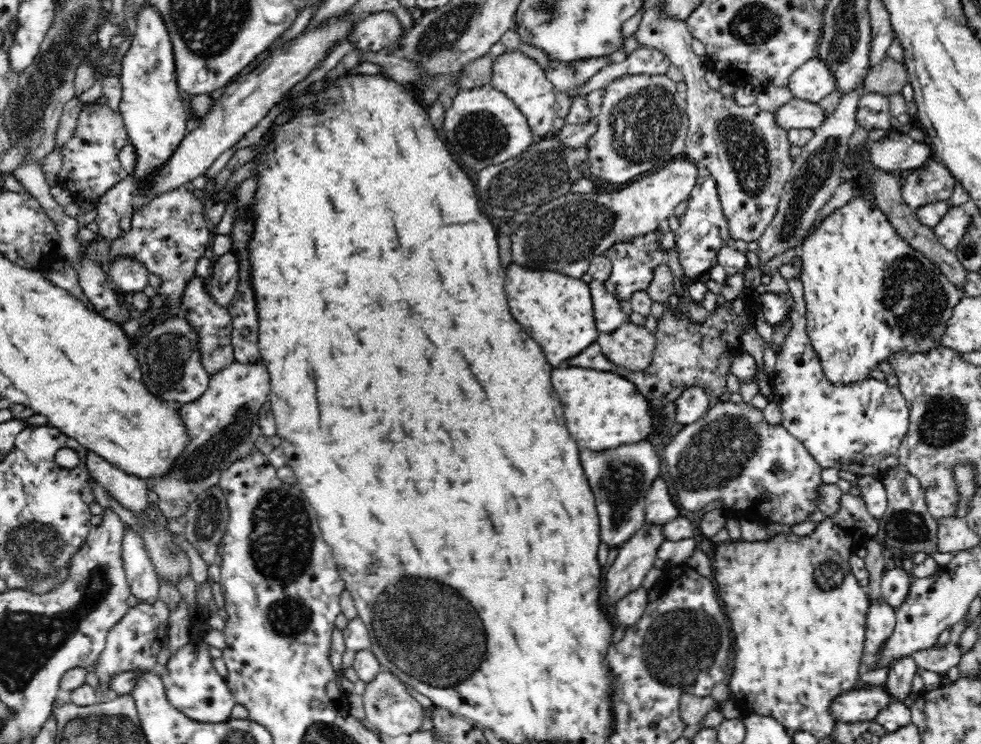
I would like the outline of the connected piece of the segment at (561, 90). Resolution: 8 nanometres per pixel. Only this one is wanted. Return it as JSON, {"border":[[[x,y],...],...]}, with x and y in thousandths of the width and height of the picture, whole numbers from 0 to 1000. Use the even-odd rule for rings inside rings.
{"border":[[[613,77],[599,81],[584,82],[579,86],[563,83],[557,93],[557,105],[565,114],[567,125],[571,129],[595,113],[613,91],[624,86],[621,78]]]}

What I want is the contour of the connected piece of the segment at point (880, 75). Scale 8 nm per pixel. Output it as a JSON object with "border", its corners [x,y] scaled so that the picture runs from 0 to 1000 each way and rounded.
{"border":[[[901,78],[894,89],[889,90],[880,110],[882,124],[897,125],[906,130],[917,125],[926,112],[927,99],[917,83],[909,78]]]}

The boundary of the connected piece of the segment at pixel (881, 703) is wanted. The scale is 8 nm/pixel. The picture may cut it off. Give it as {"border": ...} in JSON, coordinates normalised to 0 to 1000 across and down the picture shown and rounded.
{"border":[[[878,919],[875,925],[859,930],[846,946],[846,961],[850,970],[873,972],[891,968],[897,954],[905,952],[911,937],[900,921]]]}

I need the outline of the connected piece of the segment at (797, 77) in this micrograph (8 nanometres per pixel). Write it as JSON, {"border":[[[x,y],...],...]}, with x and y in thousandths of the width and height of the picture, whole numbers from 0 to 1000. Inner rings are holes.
{"border":[[[832,75],[807,98],[802,117],[813,133],[835,138],[852,122],[852,106],[846,91]]]}

